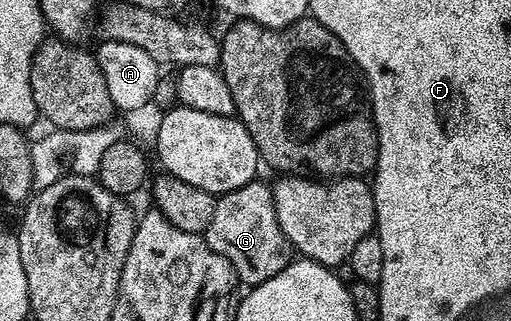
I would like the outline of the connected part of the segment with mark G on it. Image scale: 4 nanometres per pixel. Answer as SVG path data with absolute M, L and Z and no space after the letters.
M256 178L245 184L240 190L226 192L217 197L214 202L212 222L206 228L204 237L208 246L223 255L235 268L241 283L246 286L263 284L268 278L280 274L292 263L292 245L290 239L284 234L280 222L276 218L276 206L274 205L274 190L269 183L265 184L262 178Z

